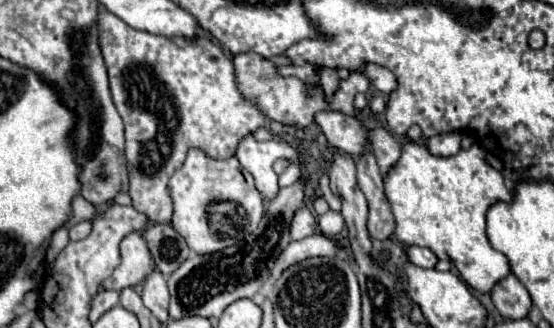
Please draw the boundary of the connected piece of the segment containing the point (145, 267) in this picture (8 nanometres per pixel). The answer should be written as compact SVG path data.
M137 232L123 238L123 242L121 242L121 258L123 258L121 264L103 282L105 290L121 292L127 286L143 284L145 278L155 270L153 256L149 254L147 242Z

